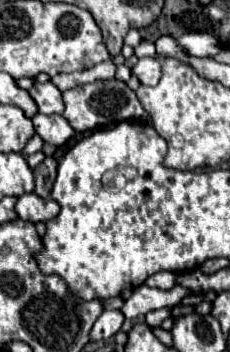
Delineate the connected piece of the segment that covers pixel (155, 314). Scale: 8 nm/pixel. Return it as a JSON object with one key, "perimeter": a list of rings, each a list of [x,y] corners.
{"perimeter":[[[164,307],[162,309],[152,311],[146,315],[145,321],[151,328],[160,327],[162,322],[166,318],[170,317],[171,311],[172,311],[172,308],[170,307]]]}

